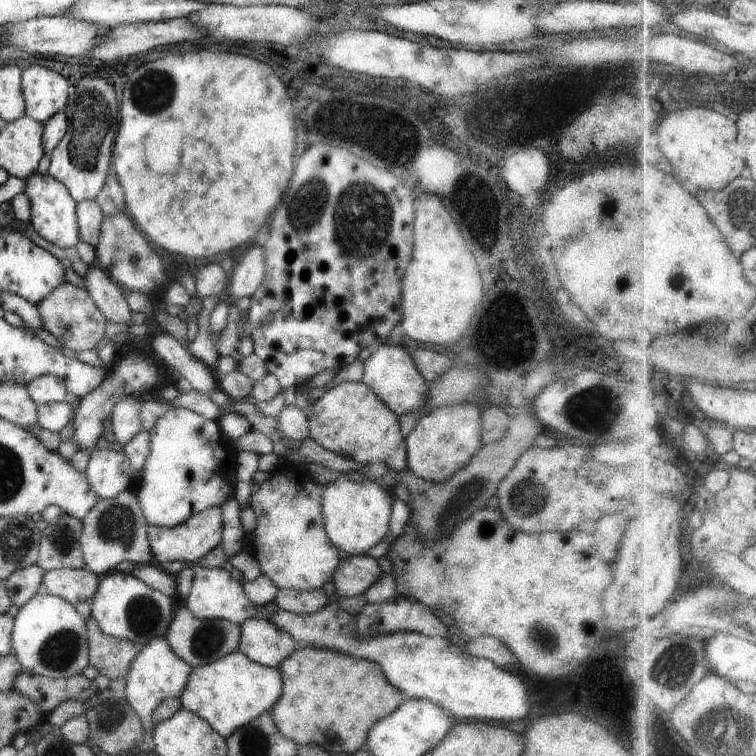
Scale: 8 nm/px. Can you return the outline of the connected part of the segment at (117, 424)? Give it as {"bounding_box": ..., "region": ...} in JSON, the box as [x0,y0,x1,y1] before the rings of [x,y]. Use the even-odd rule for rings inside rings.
{"bounding_box":[112,395,142,446],"region":[[[128,395],[127,398],[121,397],[112,410],[112,434],[116,438],[116,443],[122,446],[128,444],[138,432],[142,430],[142,419],[139,409],[141,397]]]}

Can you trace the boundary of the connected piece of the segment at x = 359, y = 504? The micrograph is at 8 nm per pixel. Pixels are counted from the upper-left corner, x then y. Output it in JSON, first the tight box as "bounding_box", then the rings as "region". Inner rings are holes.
{"bounding_box":[321,474,392,556],"region":[[[341,474],[337,480],[324,485],[321,504],[324,530],[343,556],[366,555],[390,530],[392,494],[371,476]]]}

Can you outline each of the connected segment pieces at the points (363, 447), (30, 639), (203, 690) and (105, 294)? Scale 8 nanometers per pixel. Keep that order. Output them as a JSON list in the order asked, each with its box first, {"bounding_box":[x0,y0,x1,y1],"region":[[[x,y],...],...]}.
[{"bounding_box":[307,381,407,472],"region":[[[346,381],[328,389],[323,396],[311,402],[307,417],[310,422],[308,439],[322,448],[392,472],[407,468],[405,438],[402,436],[399,416],[363,382]]]},{"bounding_box":[12,593,89,679],"region":[[[46,593],[34,595],[18,608],[12,626],[12,652],[22,670],[49,679],[80,674],[89,665],[85,619],[67,600]]]},{"bounding_box":[180,651,284,739],"region":[[[240,651],[230,652],[230,654],[227,654],[224,658],[220,658],[220,660],[216,660],[216,662],[193,668],[186,688],[180,694],[180,704],[182,709],[195,712],[212,729],[218,732],[220,736],[227,739],[234,731],[239,730],[242,726],[246,726],[248,722],[252,722],[260,714],[272,710],[278,704],[280,696],[282,696],[282,688],[284,688],[284,685],[278,667],[268,668],[250,660]]]},{"bounding_box":[84,266,144,336],"region":[[[89,266],[89,270],[84,277],[84,290],[92,296],[94,304],[100,308],[100,312],[106,315],[106,318],[116,324],[128,326],[127,335],[143,336],[144,328],[132,324],[130,306],[122,294],[120,286],[111,279],[104,270],[98,266]]]}]

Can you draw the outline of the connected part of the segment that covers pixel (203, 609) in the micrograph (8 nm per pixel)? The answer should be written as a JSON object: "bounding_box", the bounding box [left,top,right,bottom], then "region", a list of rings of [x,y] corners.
{"bounding_box":[186,563,258,624],"region":[[[198,563],[191,564],[194,570],[194,582],[192,582],[189,595],[186,597],[186,606],[196,618],[204,620],[228,620],[236,624],[242,624],[245,620],[253,618],[258,608],[244,593],[243,582],[236,581],[228,570],[223,568],[206,568]]]}

